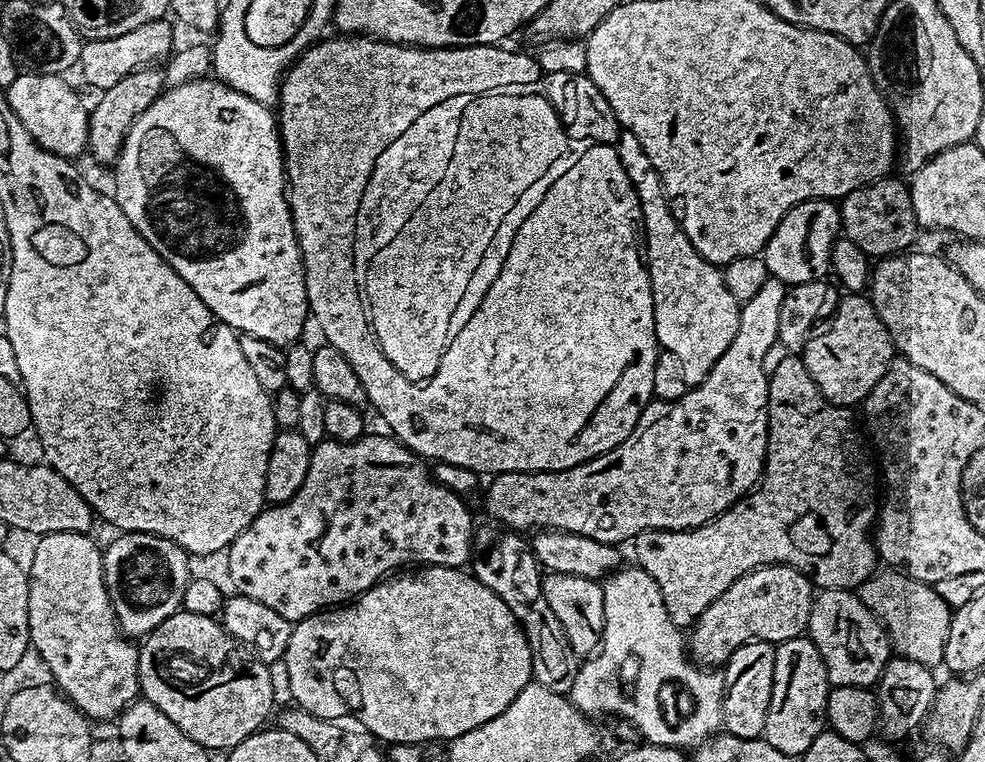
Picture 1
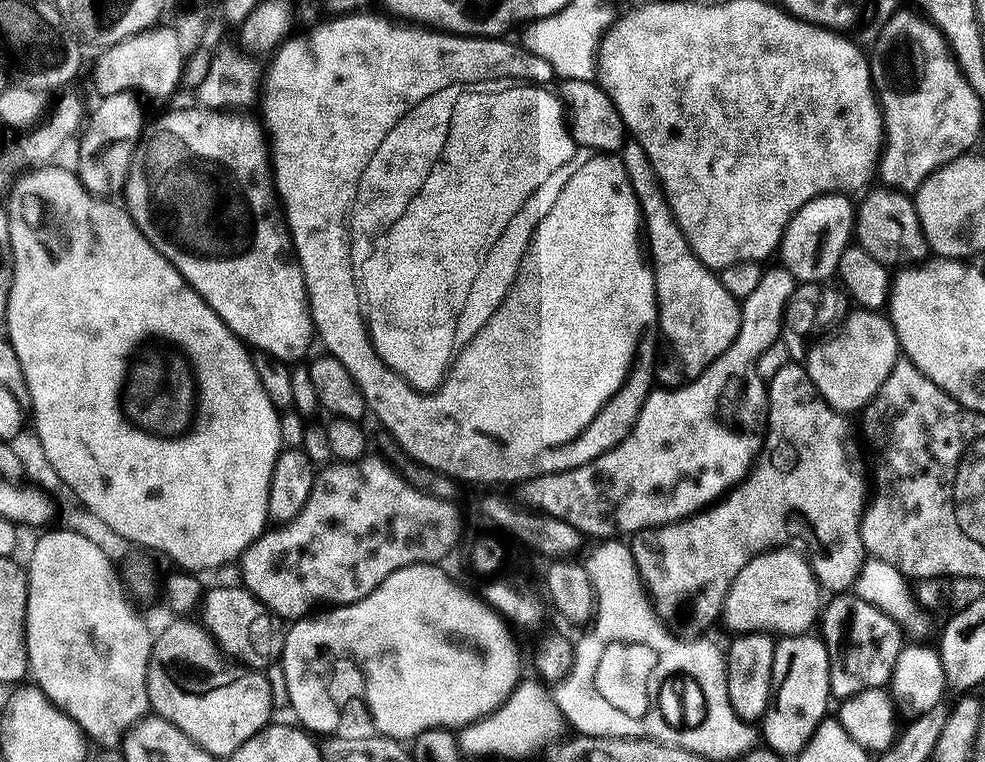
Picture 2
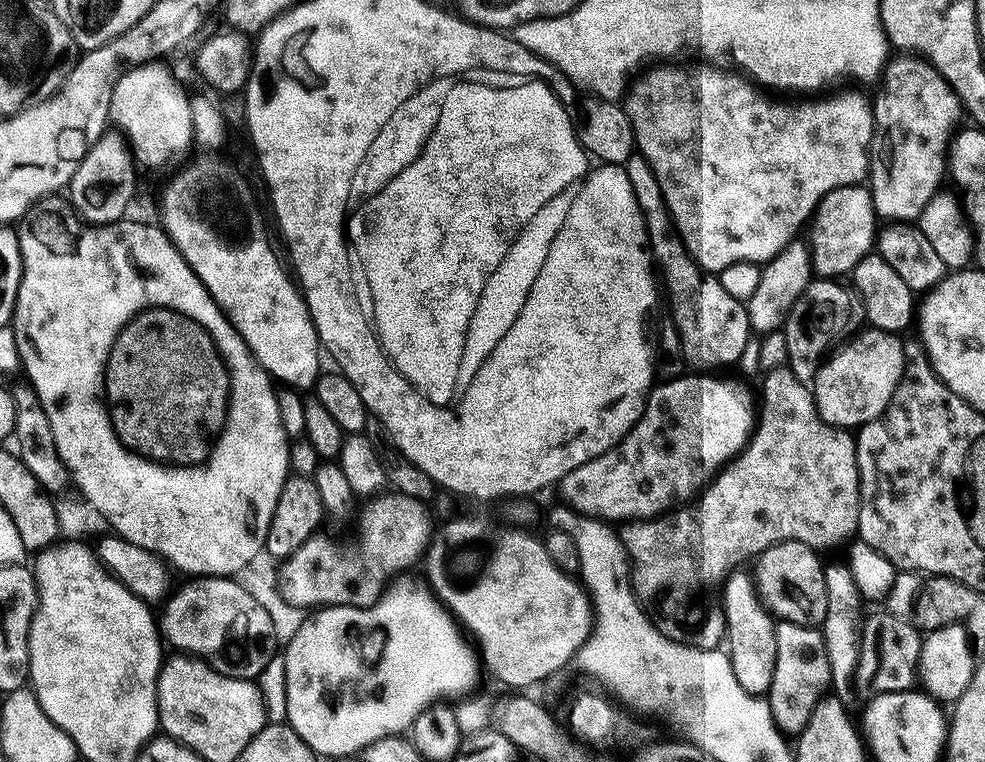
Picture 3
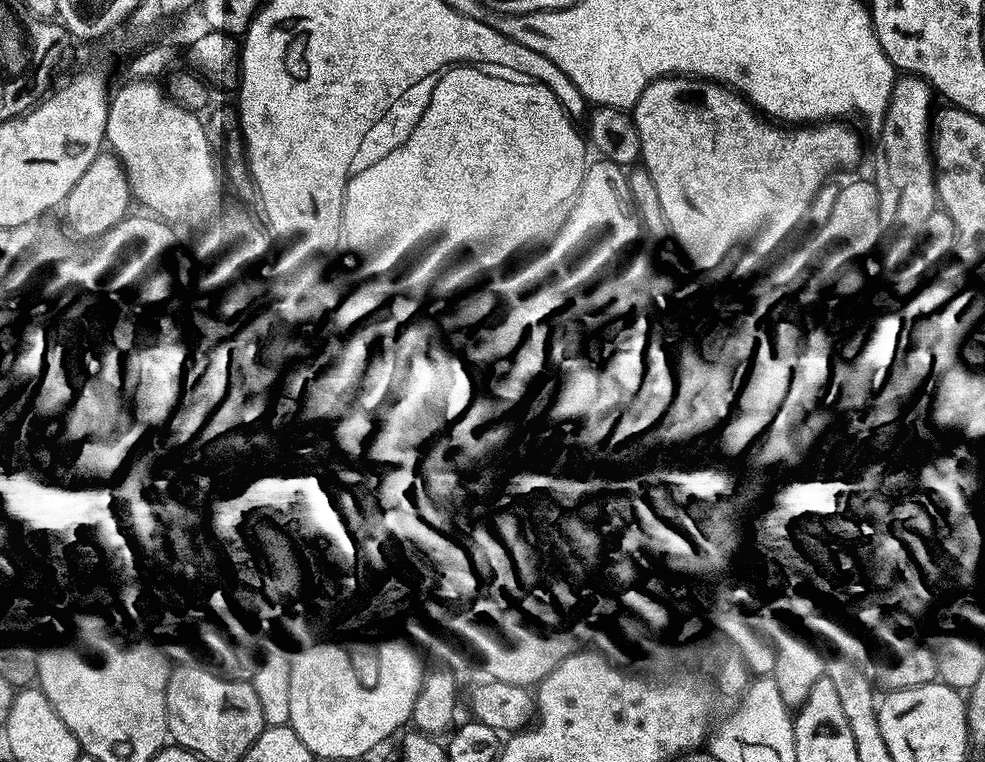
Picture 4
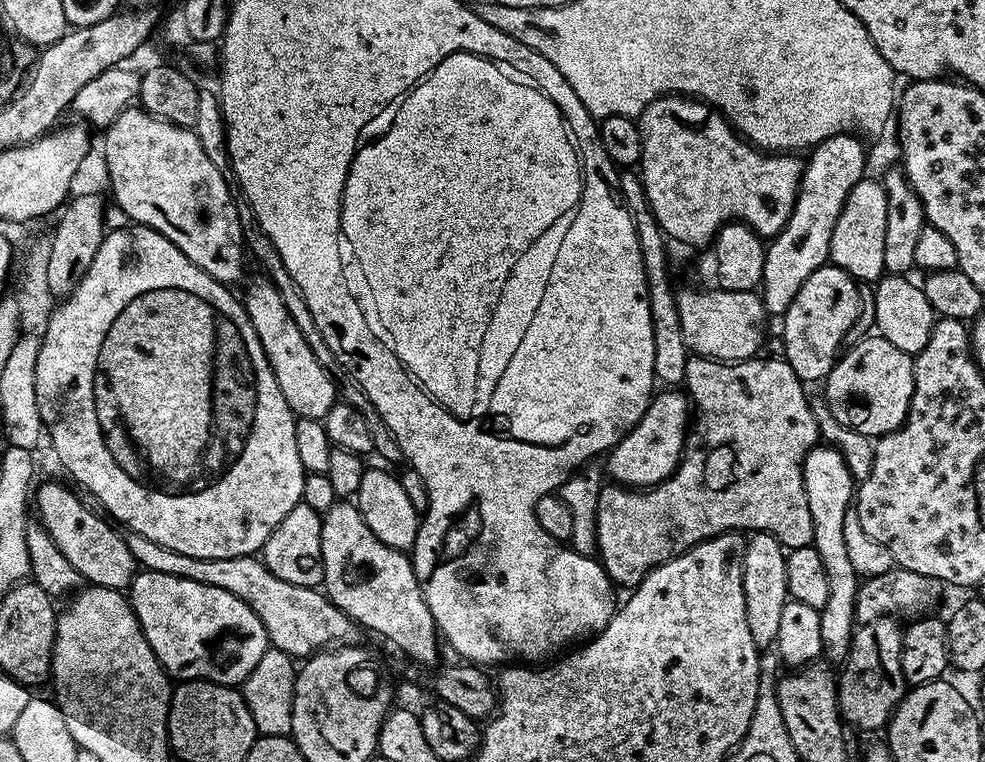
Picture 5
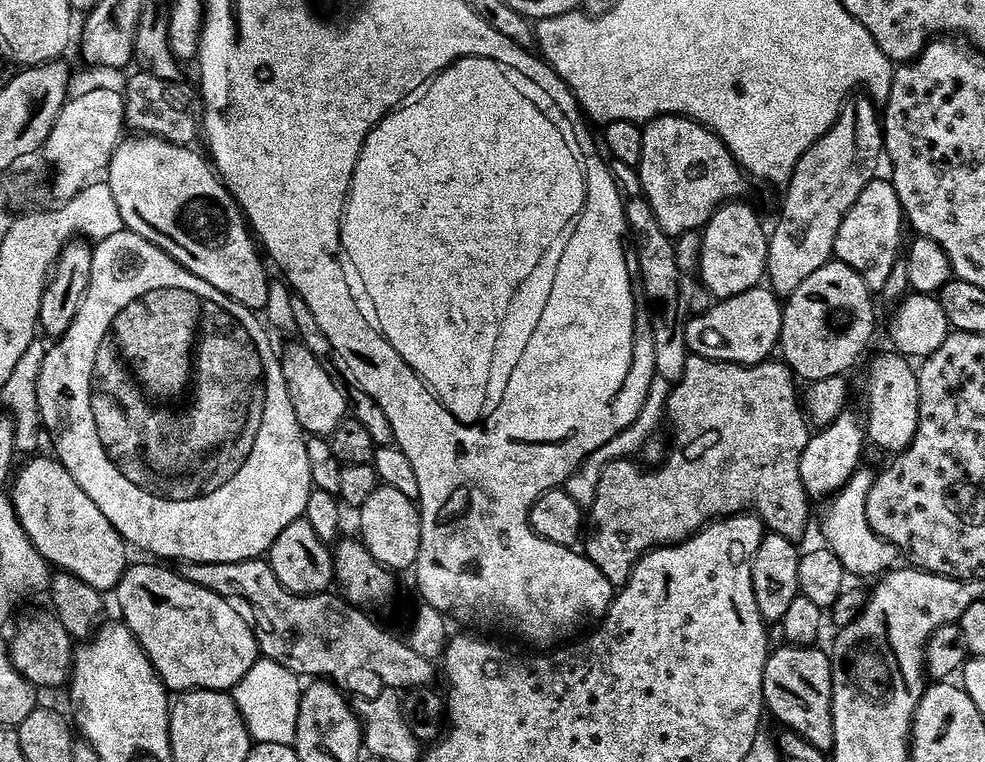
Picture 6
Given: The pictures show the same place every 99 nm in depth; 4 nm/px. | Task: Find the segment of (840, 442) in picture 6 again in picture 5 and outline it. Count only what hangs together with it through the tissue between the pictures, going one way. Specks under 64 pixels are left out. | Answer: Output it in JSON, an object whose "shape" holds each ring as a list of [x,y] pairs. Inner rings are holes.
{"shape":[[[818,444],[803,460],[803,486],[807,506],[810,507],[812,546],[818,550],[829,583],[829,597],[820,613],[823,655],[829,663],[840,664],[848,656],[849,646],[852,645],[852,633],[856,629],[853,618],[854,602],[860,585],[860,577],[848,558],[844,540],[844,518],[850,511],[854,498],[854,479],[837,448]]]}

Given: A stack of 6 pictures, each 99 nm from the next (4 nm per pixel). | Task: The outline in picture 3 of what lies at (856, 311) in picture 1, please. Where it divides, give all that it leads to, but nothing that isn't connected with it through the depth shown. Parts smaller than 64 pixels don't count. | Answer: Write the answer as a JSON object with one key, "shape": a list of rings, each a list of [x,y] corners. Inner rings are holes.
{"shape":[[[871,326],[865,329],[865,332],[857,331],[847,343],[837,347],[821,363],[810,382],[818,414],[836,428],[856,430],[880,417],[904,376],[905,341],[900,341],[901,337],[895,332],[884,332]]]}

